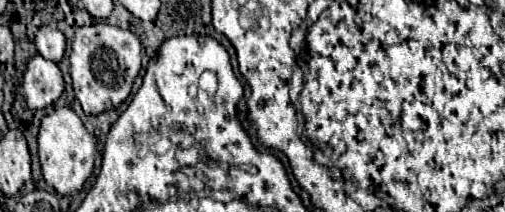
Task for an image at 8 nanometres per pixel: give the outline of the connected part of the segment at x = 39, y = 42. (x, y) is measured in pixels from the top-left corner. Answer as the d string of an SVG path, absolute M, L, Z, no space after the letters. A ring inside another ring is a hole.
M43 26L35 36L35 46L43 58L47 58L51 62L59 62L65 54L65 36L63 36L63 32L59 32L51 26Z

